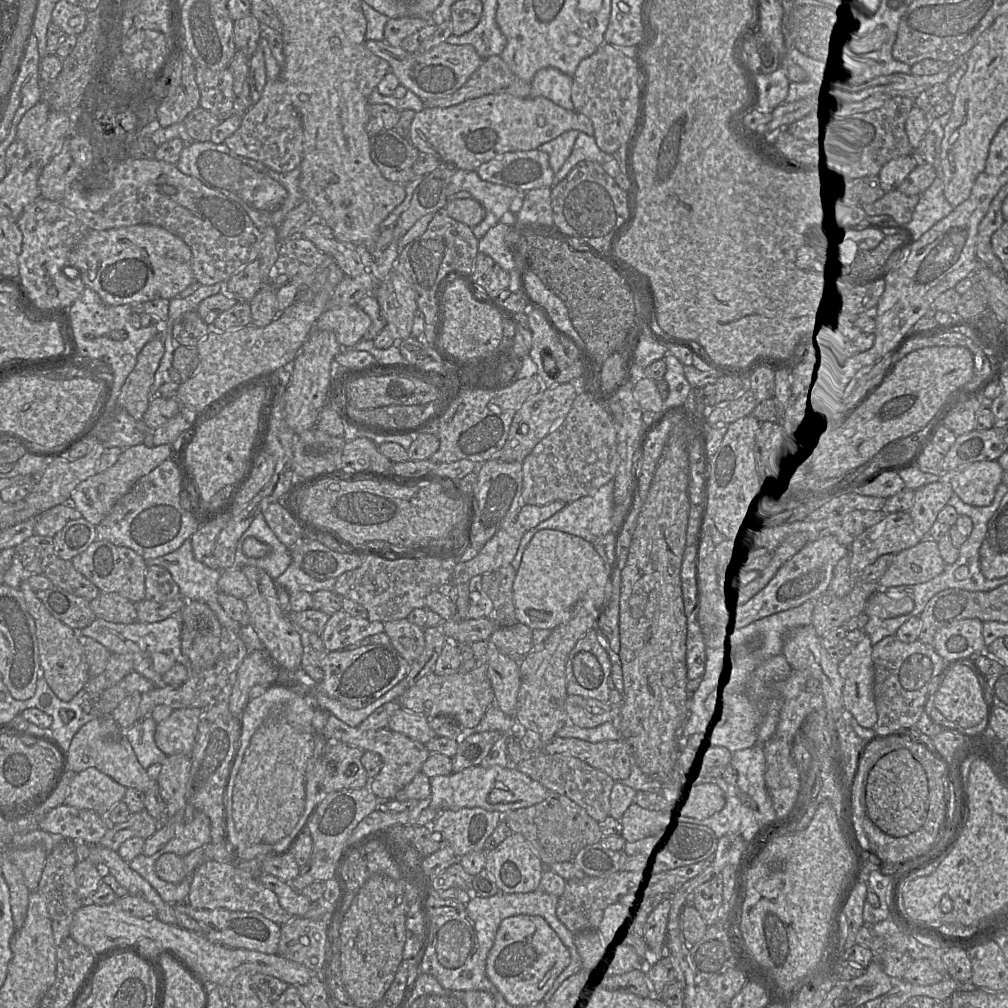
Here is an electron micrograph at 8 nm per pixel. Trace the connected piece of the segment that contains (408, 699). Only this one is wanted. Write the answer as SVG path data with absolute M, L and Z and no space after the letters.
M478 641L470 645L476 664L469 672L439 676L429 673L416 681L398 699L400 707L414 714L423 715L427 719L436 716L450 716L464 730L478 725L484 713L495 703L495 694L487 673L487 641Z

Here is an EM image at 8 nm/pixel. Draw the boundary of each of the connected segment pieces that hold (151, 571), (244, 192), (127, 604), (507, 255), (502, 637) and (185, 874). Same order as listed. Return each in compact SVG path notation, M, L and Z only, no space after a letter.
M150 565L145 573L145 599L165 602L181 595L178 585L167 569Z
M194 142L185 146L176 167L240 205L258 230L279 227L286 215L303 200L299 187L300 166L289 172L277 172L258 161L237 155L225 143Z
M113 592L100 594L91 600L91 609L97 618L108 622L130 624L137 622L136 603Z
M499 222L491 227L478 243L479 252L490 256L507 272L512 271L516 266L513 254L505 243L505 235L513 227L511 222Z
M518 622L511 626L496 627L488 641L501 653L514 659L522 659L534 647L532 629Z
M203 848L195 849L185 856L168 853L158 859L155 865L155 872L160 879L178 884L185 879L189 879L203 861Z

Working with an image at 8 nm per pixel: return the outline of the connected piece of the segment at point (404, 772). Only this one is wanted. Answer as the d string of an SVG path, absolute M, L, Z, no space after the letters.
M333 714L328 715L323 734L329 742L341 742L357 747L362 751L375 752L380 756L381 769L370 780L368 787L381 802L394 799L396 793L407 786L415 775L420 772L423 763L430 755L425 744L413 740L402 733L392 731L387 727L379 730L364 731L359 727L347 725Z

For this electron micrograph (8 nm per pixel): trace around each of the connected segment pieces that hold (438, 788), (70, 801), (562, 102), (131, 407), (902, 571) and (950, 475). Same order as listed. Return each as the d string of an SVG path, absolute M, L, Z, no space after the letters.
M478 765L449 775L435 776L430 778L430 788L430 797L420 803L435 811L480 807L502 814L538 804L548 795L547 788L517 770L515 766L496 765L484 768Z
M88 768L81 772L75 773L70 783L64 804L105 816L113 806L119 802L122 802L126 790L127 788L125 786L115 782L112 778L103 774L96 768Z
M554 67L538 70L531 81L530 96L542 96L567 110L574 110L571 101L572 77Z
M161 338L149 341L138 354L137 363L121 388L117 405L135 420L142 420L149 402L153 399L151 386L164 351Z
M925 537L915 546L895 554L877 584L880 589L887 589L924 583L942 573L945 565L938 542Z
M997 460L980 461L969 464L963 470L943 473L941 479L947 481L955 494L966 504L975 507L989 506L995 497L997 487L1002 483L1003 468Z

